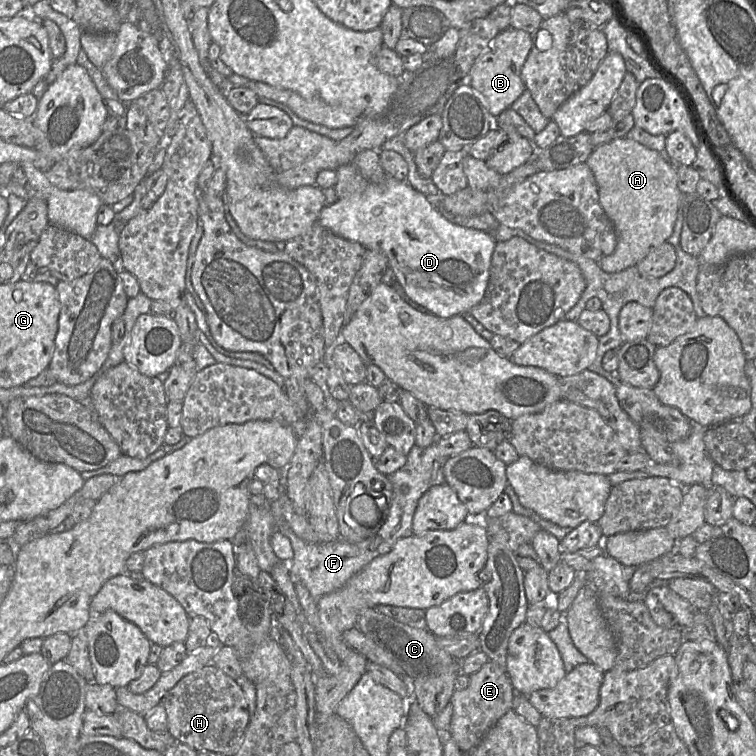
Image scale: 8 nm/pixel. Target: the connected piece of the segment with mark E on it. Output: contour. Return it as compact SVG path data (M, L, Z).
M493 661L486 662L477 672L470 675L467 688L454 691L450 700L453 714L450 735L458 748L471 753L487 731L509 710L514 698L514 688L506 672Z

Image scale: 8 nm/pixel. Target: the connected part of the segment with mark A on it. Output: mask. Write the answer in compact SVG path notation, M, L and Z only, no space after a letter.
M627 137L613 139L594 148L585 163L595 177L600 204L614 225L617 236L614 252L600 259L598 264L607 273L617 273L636 266L653 249L666 242L673 233L682 198L682 192L678 188L677 167L666 162L658 151Z

